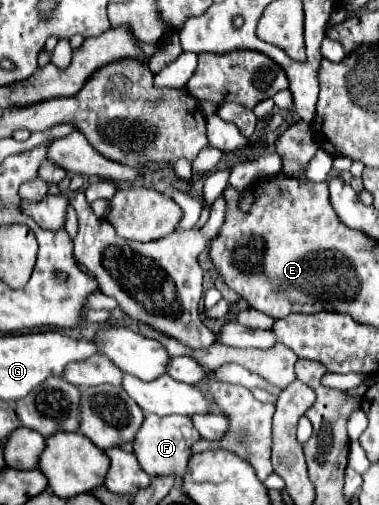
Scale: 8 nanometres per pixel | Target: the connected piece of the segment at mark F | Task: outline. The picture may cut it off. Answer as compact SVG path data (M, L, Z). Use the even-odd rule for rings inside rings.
M146 415L146 419L142 421L142 425L138 429L138 435L132 441L132 449L134 449L134 455L140 463L140 467L148 475L176 473L178 477L182 477L186 471L188 457L190 457L190 445L196 439L200 439L200 435L194 429L190 417L184 417L184 415L168 415L168 417Z

